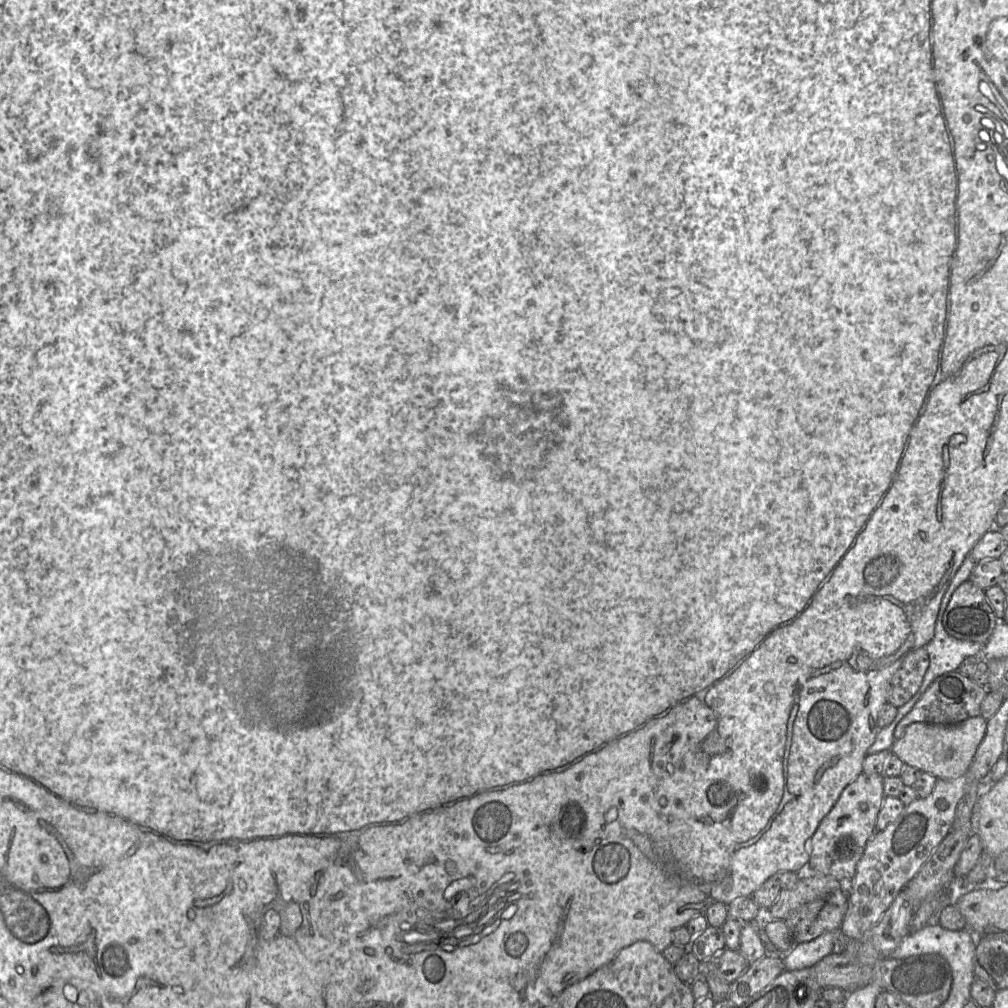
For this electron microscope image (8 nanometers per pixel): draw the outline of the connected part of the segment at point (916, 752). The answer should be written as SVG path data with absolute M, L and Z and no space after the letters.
M981 716L952 725L914 722L906 727L900 739L894 740L890 750L904 764L927 772L937 779L955 779L963 776L969 769L986 729L987 721Z

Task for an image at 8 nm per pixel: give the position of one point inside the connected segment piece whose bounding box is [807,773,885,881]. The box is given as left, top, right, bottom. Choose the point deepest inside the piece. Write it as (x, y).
(838, 844)

